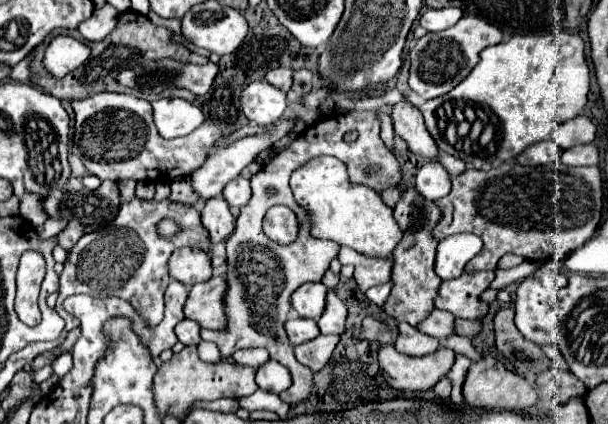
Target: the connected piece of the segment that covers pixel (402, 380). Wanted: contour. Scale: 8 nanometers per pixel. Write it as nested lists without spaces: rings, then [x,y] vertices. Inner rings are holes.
[[[387,345],[379,351],[379,367],[389,375],[389,383],[401,391],[429,391],[453,367],[455,353],[439,349],[425,357],[409,357]]]

